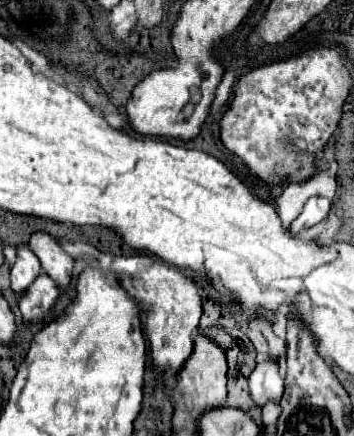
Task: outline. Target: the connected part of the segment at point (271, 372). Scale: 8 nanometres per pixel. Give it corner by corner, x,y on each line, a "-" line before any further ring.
261,361
249,375
249,393
257,407
277,403
283,395
283,375
273,361

